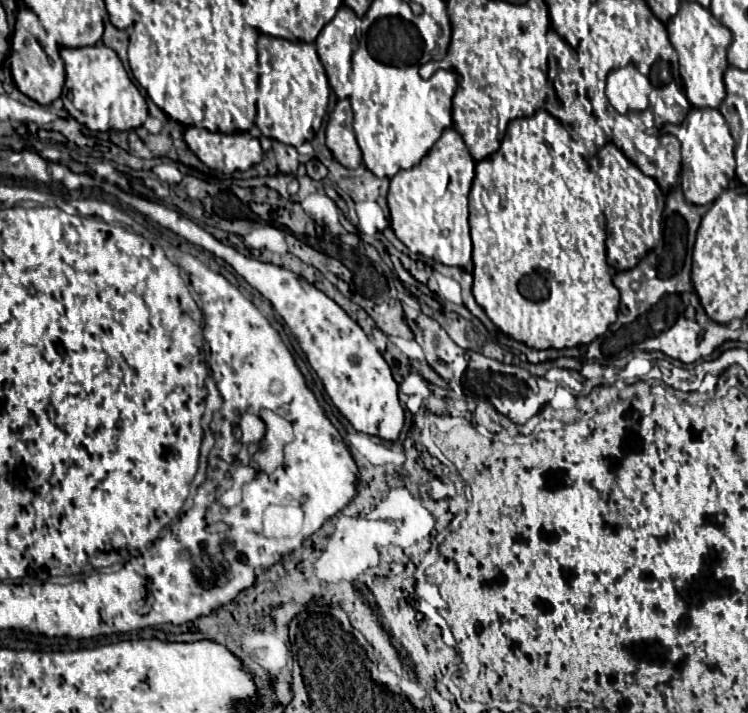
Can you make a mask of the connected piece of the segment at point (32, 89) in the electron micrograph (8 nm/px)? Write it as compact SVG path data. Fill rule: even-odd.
M21 10L17 14L15 30L11 36L11 52L9 52L9 62L11 62L11 74L17 84L17 88L35 100L41 106L53 104L61 92L63 92L63 80L65 80L65 66L59 56L59 46L57 42L49 40L45 30L41 28L37 16L31 10Z

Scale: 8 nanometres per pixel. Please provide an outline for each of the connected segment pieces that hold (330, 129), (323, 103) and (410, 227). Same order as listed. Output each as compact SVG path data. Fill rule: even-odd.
M348 99L337 102L326 126L326 146L333 152L335 160L347 168L363 163L362 152L353 129L354 114Z
M263 34L259 36L257 50L259 98L267 112L267 118L257 118L257 126L263 136L297 148L315 136L327 114L331 88L323 64L319 62L315 46L307 42L289 42Z
M447 128L427 156L409 170L399 170L391 178L389 210L395 236L415 254L429 256L447 266L465 268L472 258L470 226L467 224L467 196L473 182L475 160L461 134Z

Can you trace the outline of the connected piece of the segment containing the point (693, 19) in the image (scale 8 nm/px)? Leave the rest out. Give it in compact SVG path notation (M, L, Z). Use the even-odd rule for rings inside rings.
M681 2L679 14L667 24L669 40L679 54L679 72L685 84L685 94L695 108L717 108L725 98L723 72L729 66L727 48L731 32L707 8L697 2Z

